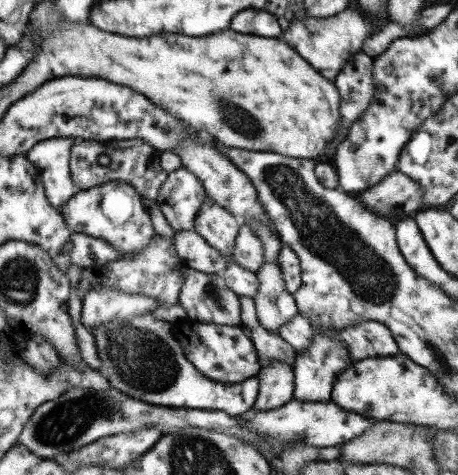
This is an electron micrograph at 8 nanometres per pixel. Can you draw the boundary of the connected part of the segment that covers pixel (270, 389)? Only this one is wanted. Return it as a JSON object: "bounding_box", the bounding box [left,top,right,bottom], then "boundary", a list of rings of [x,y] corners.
{"bounding_box":[253,360,293,410],"boundary":[[[285,360],[271,361],[258,372],[259,388],[253,410],[280,408],[293,399],[293,365]]]}

